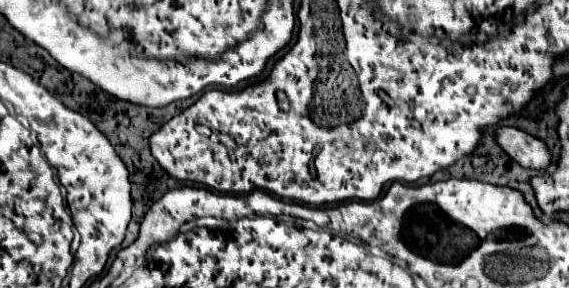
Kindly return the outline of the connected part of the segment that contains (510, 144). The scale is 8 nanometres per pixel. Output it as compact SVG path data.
M502 127L496 133L500 147L522 167L542 171L552 165L552 153L542 139L512 127Z

